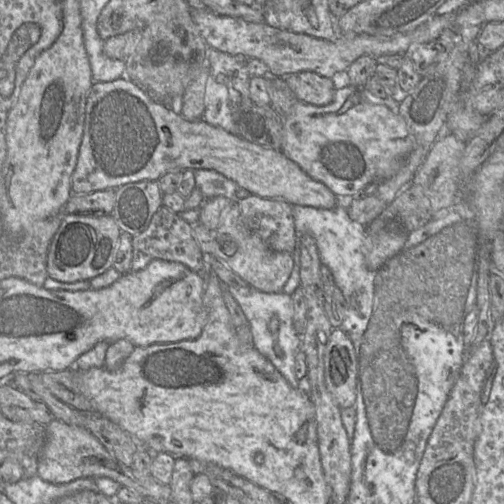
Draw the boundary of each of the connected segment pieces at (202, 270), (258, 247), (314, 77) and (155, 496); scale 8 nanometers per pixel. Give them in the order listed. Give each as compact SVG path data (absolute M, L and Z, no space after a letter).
M162 206L153 215L148 227L132 237L133 256L130 272L141 270L151 261L161 259L181 263L198 274L208 274L203 252L194 238L192 227L193 225L184 221L178 213Z
M231 200L230 205L222 212L220 225L214 232L217 258L229 269L255 290L264 293L283 292L294 269L293 255L287 252L273 251L253 235L242 222L237 200Z
M300 72L283 77L294 96L300 102L325 106L332 102L335 82L313 72Z
M52 420L46 425L46 440L42 447L37 475L53 484L65 484L79 478L107 477L148 500L166 503L171 498L170 484L162 484L150 476L136 475L130 466L118 461L87 429Z

